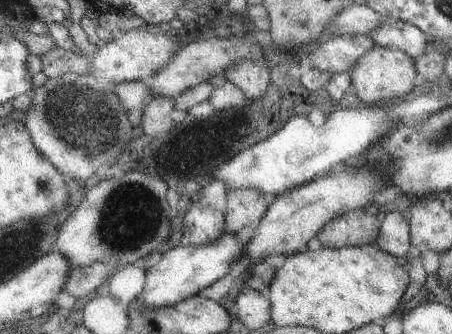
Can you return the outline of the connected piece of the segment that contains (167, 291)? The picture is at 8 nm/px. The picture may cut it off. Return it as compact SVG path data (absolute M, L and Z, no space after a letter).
M260 219L255 220L241 231L233 234L225 232L215 241L204 246L191 244L181 246L181 244L178 244L172 249L163 252L159 261L144 273L144 284L136 295L136 299L145 308L151 309L177 304L198 294L206 286L221 279L229 271L231 264L237 261L239 257L243 257L242 247L248 237L251 237L252 231L259 222Z

